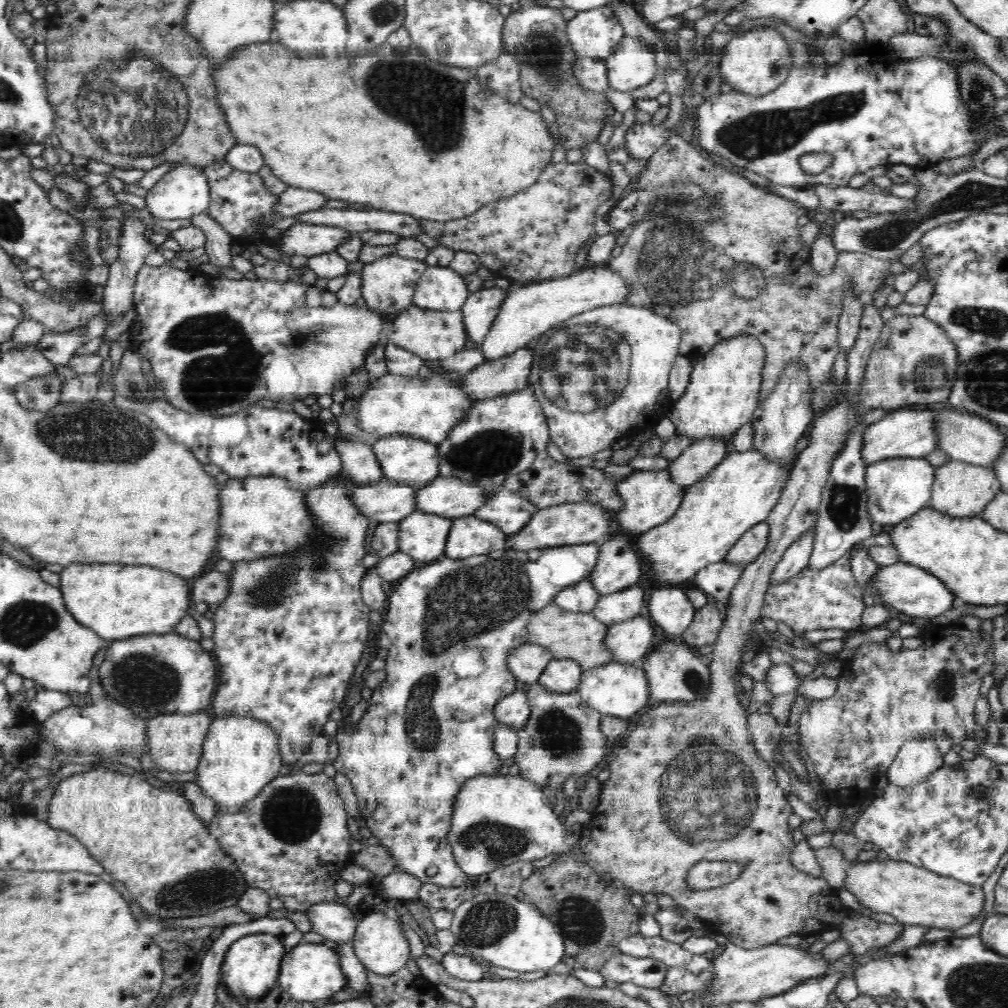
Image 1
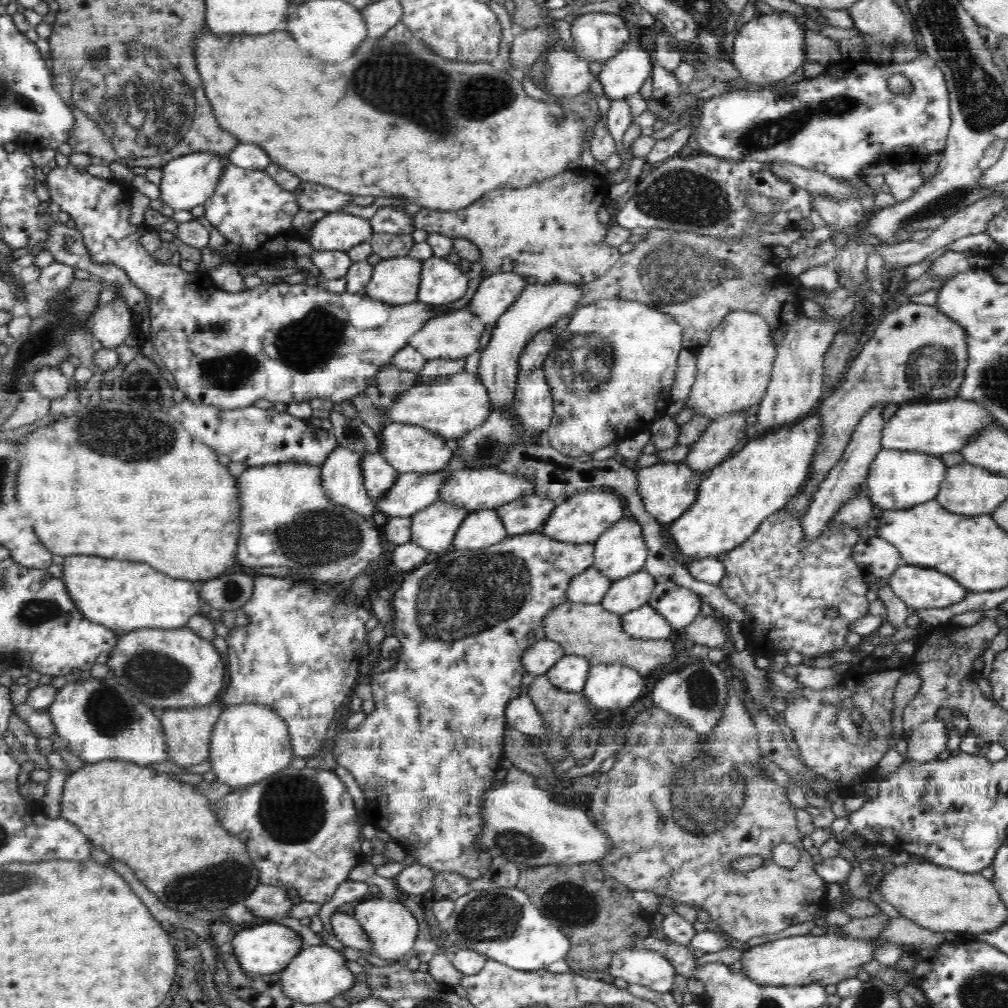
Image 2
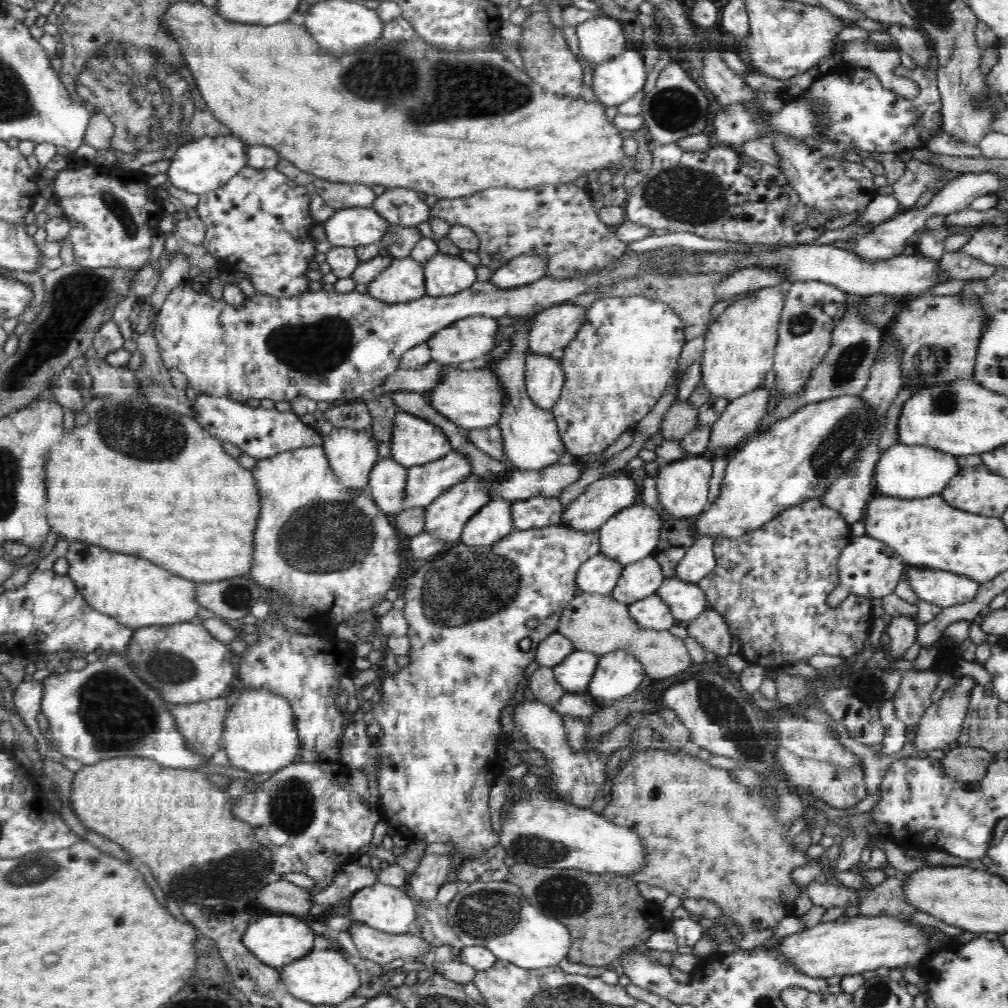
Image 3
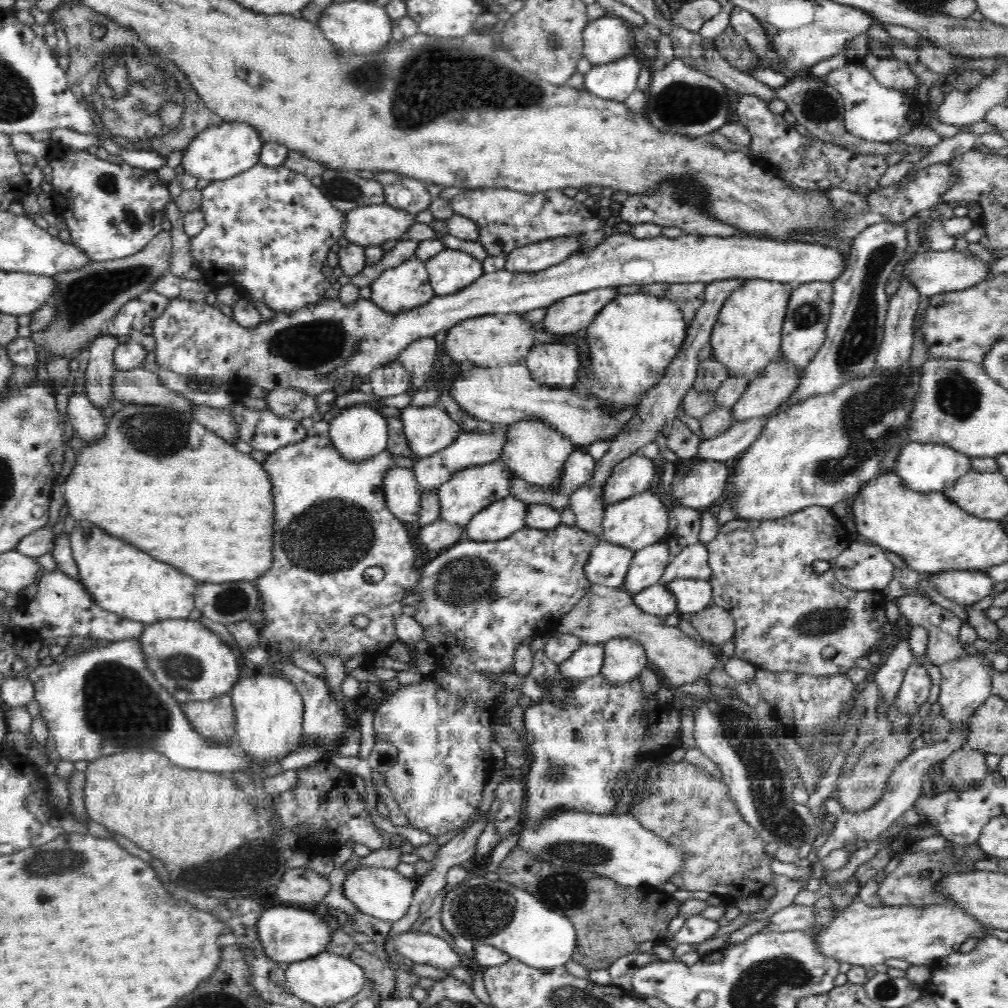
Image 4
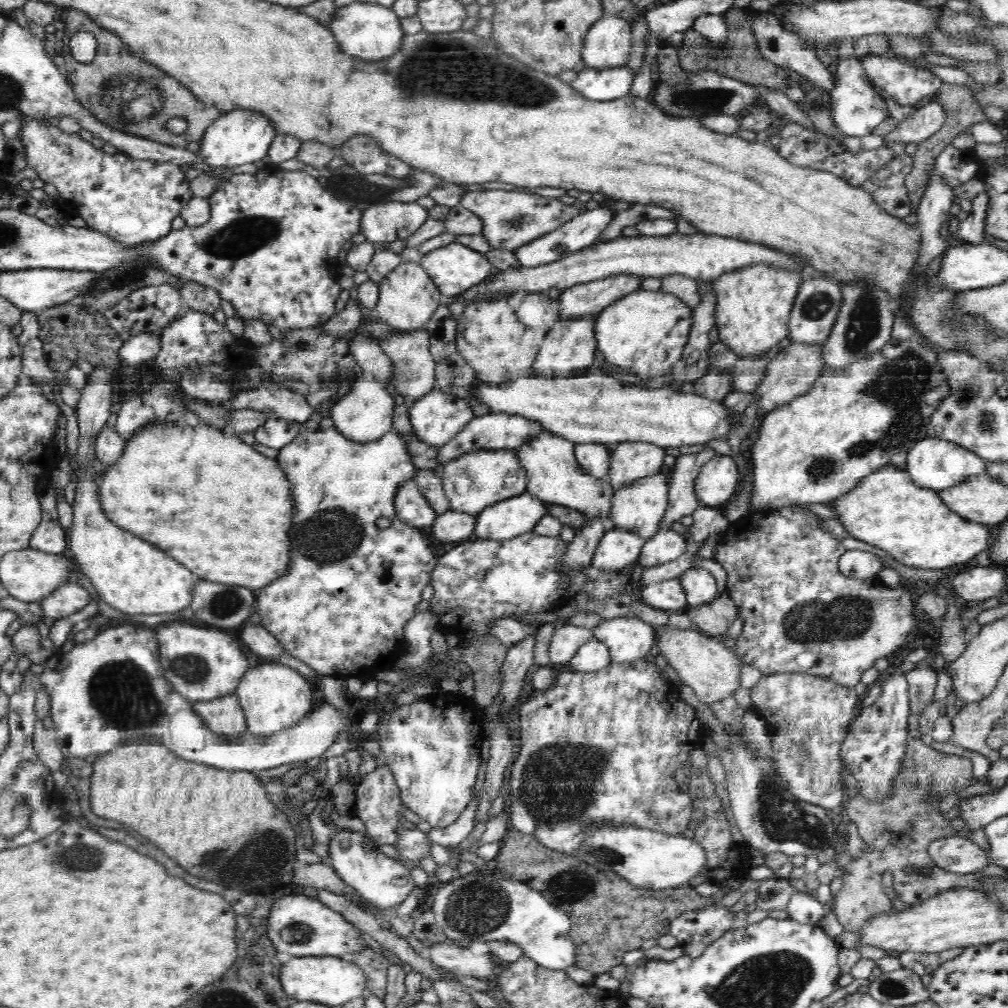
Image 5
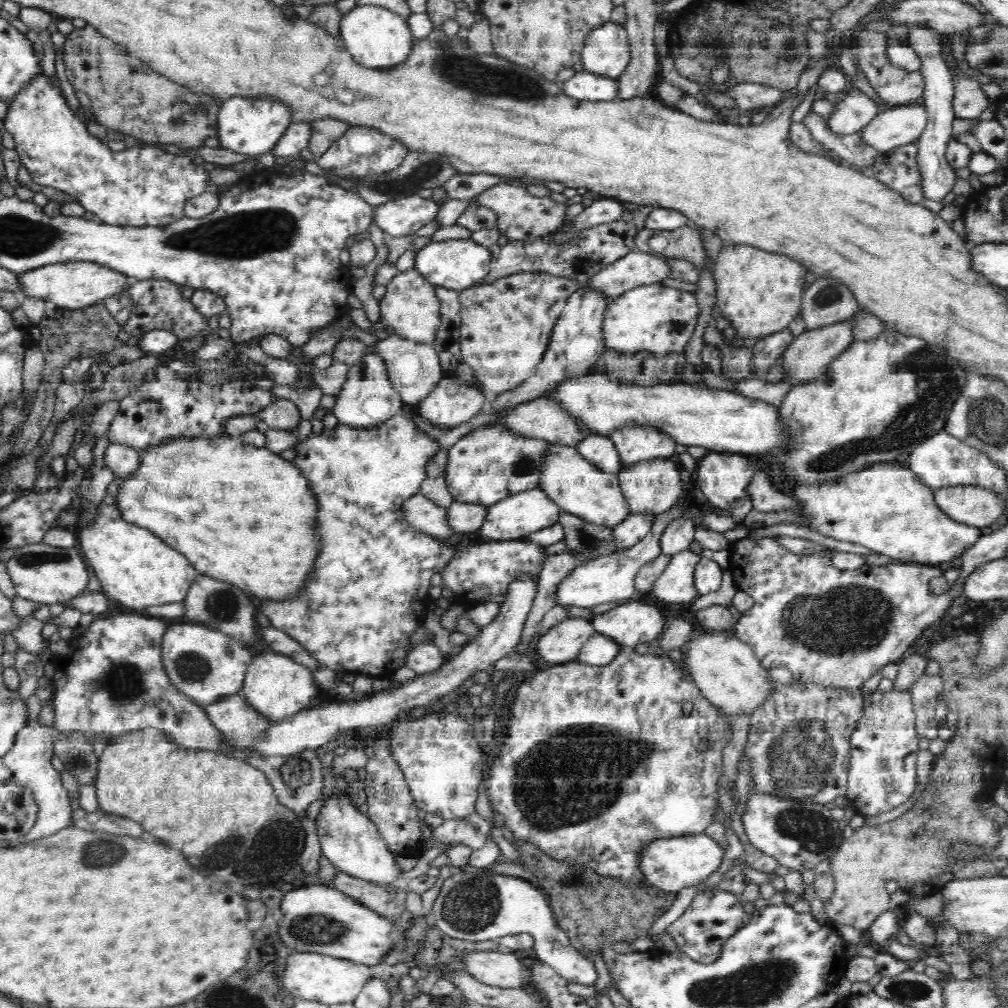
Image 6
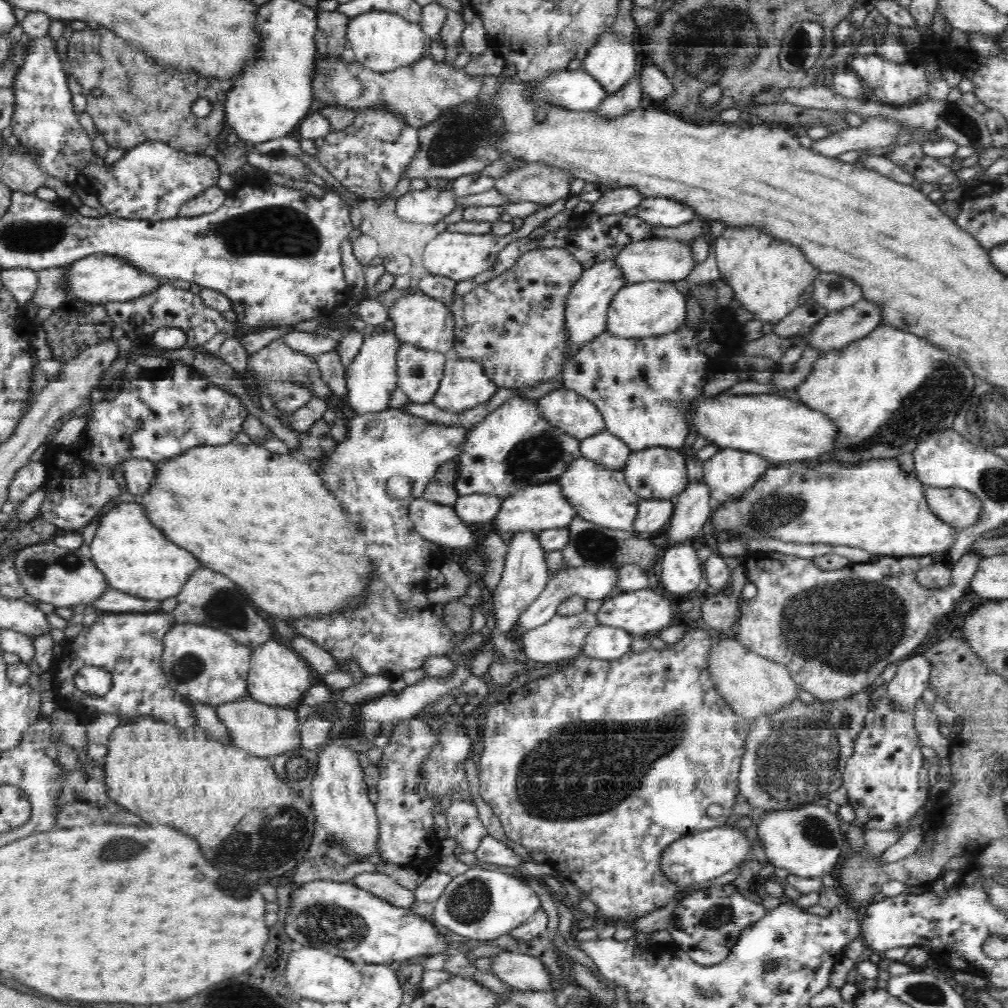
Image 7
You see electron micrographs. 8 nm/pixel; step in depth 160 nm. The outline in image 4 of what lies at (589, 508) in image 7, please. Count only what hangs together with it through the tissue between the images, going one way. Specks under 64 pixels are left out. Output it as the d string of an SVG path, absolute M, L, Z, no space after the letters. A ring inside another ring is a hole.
M544 421L515 422L506 426L506 431L508 431L507 445L504 446L503 453L500 453L500 459L515 472L514 476L537 486L541 492L558 492L560 488L558 480L575 445Z

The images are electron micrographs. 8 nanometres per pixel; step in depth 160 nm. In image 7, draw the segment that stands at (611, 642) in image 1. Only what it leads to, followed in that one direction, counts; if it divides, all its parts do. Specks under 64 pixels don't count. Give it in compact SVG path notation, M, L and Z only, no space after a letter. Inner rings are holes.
M690 542L665 549L660 566L660 590L692 595L702 580L703 564Z

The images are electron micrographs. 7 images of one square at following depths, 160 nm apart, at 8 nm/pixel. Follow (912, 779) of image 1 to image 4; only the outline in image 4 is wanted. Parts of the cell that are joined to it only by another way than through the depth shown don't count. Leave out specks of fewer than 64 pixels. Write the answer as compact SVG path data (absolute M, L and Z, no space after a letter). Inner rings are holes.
M986 651L978 652L976 655L970 655L964 659L952 660L939 666L942 673L940 694L937 699L942 709L940 716L950 721L952 726L971 718L983 702L992 695L990 670L993 666L992 662L985 657Z

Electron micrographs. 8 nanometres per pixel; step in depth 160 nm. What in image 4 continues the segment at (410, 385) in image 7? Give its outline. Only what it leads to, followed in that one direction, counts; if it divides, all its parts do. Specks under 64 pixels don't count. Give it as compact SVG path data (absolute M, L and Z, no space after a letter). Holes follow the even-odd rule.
M430 336L409 343L397 356L405 372L408 372L414 389L424 385L435 362L436 351L439 349L439 338Z

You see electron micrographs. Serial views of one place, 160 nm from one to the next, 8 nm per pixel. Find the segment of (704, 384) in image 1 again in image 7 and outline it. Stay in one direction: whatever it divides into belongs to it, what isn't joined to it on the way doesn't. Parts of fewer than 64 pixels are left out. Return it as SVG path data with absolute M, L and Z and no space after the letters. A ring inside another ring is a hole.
M741 226L724 229L722 235L715 240L714 250L721 278L732 288L734 300L740 304L741 308L751 312L754 320L760 320L763 325L775 324L793 312L798 307L802 294L811 288L811 284L821 273L806 260L804 254L796 246L775 240L766 232L758 232L750 228L746 230Z

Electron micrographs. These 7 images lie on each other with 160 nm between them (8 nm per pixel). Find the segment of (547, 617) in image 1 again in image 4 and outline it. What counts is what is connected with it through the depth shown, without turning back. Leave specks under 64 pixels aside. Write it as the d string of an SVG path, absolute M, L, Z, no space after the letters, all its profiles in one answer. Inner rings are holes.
M600 584L592 585L572 610L561 618L557 630L561 634L578 635L582 638L583 644L604 645L610 638L616 636L638 639L647 652L649 665L660 675L668 677L673 689L680 687L680 684L694 682L698 678L708 678L708 672L720 666L710 646L698 646L698 642L686 636L678 626L668 625L663 618L648 614L636 606L633 595L623 587L608 588Z

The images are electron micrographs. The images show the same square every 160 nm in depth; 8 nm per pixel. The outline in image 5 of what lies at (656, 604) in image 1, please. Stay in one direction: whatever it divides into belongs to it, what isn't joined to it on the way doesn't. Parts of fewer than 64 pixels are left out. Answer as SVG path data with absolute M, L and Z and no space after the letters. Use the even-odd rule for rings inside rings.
M703 568L687 570L679 577L679 581L687 594L687 609L704 605L720 593L715 578Z

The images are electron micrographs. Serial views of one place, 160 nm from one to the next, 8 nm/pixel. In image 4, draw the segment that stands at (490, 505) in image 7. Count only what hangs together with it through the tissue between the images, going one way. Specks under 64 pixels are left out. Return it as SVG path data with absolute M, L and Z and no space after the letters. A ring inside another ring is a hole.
M438 519L432 524L421 527L419 536L420 542L428 550L440 550L440 548L447 548L463 540L465 531L461 526Z

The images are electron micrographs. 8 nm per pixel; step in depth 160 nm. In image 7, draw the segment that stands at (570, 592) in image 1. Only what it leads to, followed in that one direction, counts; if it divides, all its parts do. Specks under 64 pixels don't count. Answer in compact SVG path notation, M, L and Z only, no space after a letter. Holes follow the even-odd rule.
M641 500L638 516L632 525L632 534L649 536L669 522L674 512L674 504L668 500Z

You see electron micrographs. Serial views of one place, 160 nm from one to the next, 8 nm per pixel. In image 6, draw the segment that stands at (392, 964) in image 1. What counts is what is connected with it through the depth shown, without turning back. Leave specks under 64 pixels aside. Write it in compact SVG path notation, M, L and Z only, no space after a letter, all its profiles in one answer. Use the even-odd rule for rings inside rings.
M346 796L330 798L321 809L315 818L321 851L337 870L378 886L390 886L400 878L403 871L394 859L396 855L392 854L368 814L360 812L353 804L346 804Z

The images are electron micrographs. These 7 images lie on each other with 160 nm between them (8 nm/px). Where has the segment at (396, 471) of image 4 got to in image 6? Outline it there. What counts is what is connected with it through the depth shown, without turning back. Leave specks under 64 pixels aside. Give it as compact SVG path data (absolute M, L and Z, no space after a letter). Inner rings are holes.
M419 492L404 501L403 511L412 528L430 537L448 538L456 532L447 521L447 509L438 506Z

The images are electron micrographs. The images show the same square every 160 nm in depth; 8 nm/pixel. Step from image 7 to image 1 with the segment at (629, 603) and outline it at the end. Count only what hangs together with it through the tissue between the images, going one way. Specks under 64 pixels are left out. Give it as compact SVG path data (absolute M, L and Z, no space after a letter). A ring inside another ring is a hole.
M616 661L606 666L586 670L582 674L577 692L588 707L600 712L603 716L632 718L649 706L647 676L638 664L628 665Z

